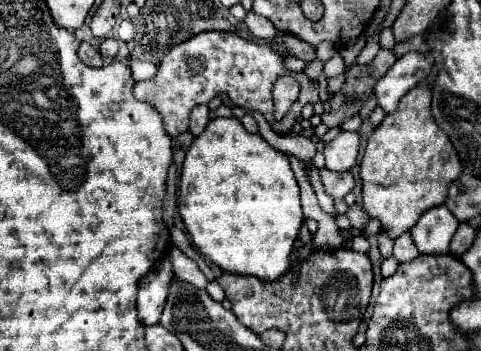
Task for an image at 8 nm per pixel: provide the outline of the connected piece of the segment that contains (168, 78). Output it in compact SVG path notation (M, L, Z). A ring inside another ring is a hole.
M205 31L199 35L193 35L191 39L179 43L173 47L157 65L157 75L149 81L135 83L133 95L139 101L149 103L163 119L163 127L169 135L179 135L189 129L189 113L197 105L207 105L217 93L227 93L227 97L245 109L261 111L269 125L279 135L289 135L295 121L301 115L303 105L317 103L319 91L317 83L311 81L305 73L293 73L293 77L301 85L299 99L293 103L293 111L289 111L281 121L275 121L273 117L273 97L271 89L273 83L281 75L291 75L291 71L285 67L285 55L267 47L251 43L237 33L223 33L223 31Z

